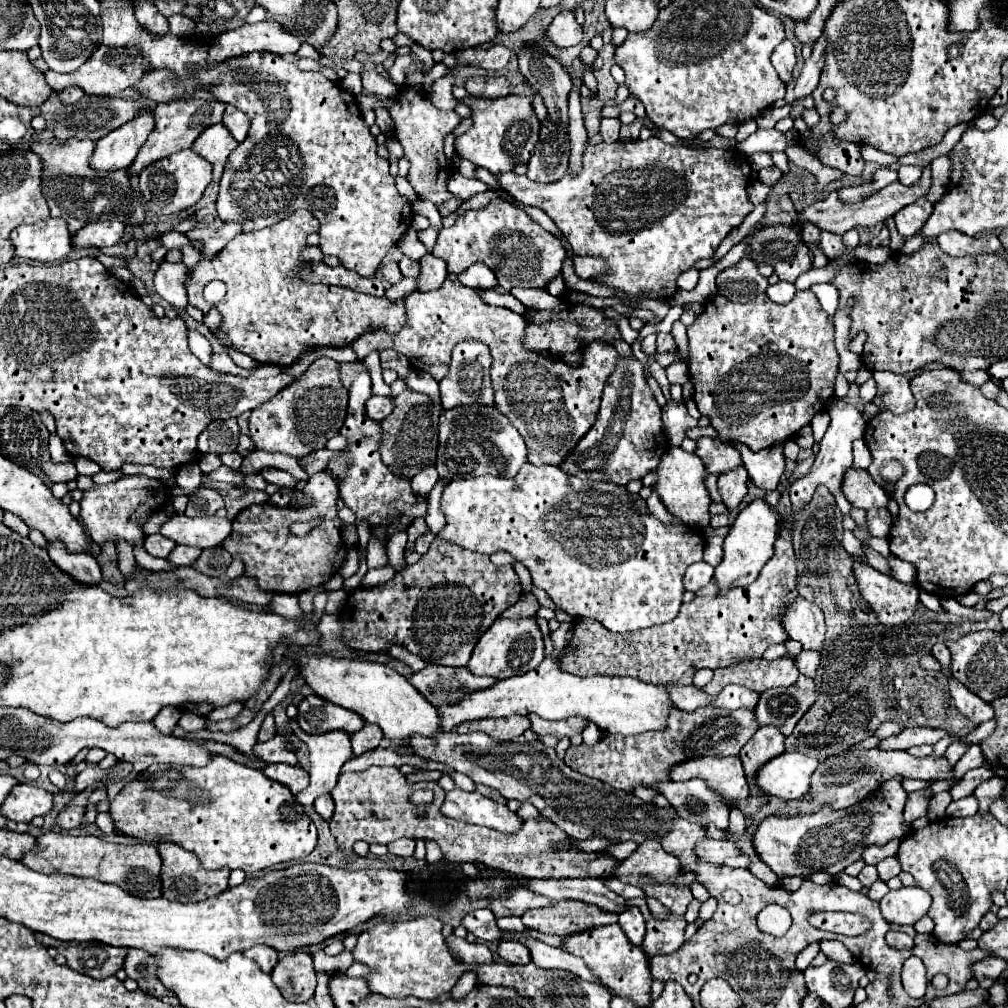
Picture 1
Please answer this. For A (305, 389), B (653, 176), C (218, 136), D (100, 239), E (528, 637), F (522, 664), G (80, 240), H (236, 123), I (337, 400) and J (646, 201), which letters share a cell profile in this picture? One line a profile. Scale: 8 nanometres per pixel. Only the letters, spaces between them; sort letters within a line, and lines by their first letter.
A I
B J
C
D G
E F
H

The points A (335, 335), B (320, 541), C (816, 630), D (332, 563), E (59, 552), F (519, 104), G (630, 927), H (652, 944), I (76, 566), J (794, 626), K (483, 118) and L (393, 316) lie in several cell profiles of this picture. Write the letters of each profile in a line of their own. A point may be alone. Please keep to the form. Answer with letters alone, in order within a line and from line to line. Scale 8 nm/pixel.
A L
B D
C J
E I
F K
G
H

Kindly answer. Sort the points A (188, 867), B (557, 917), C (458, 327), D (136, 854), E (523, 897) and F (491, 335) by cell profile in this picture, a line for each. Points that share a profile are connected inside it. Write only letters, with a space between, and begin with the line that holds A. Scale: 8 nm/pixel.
A
B
C F
D
E

